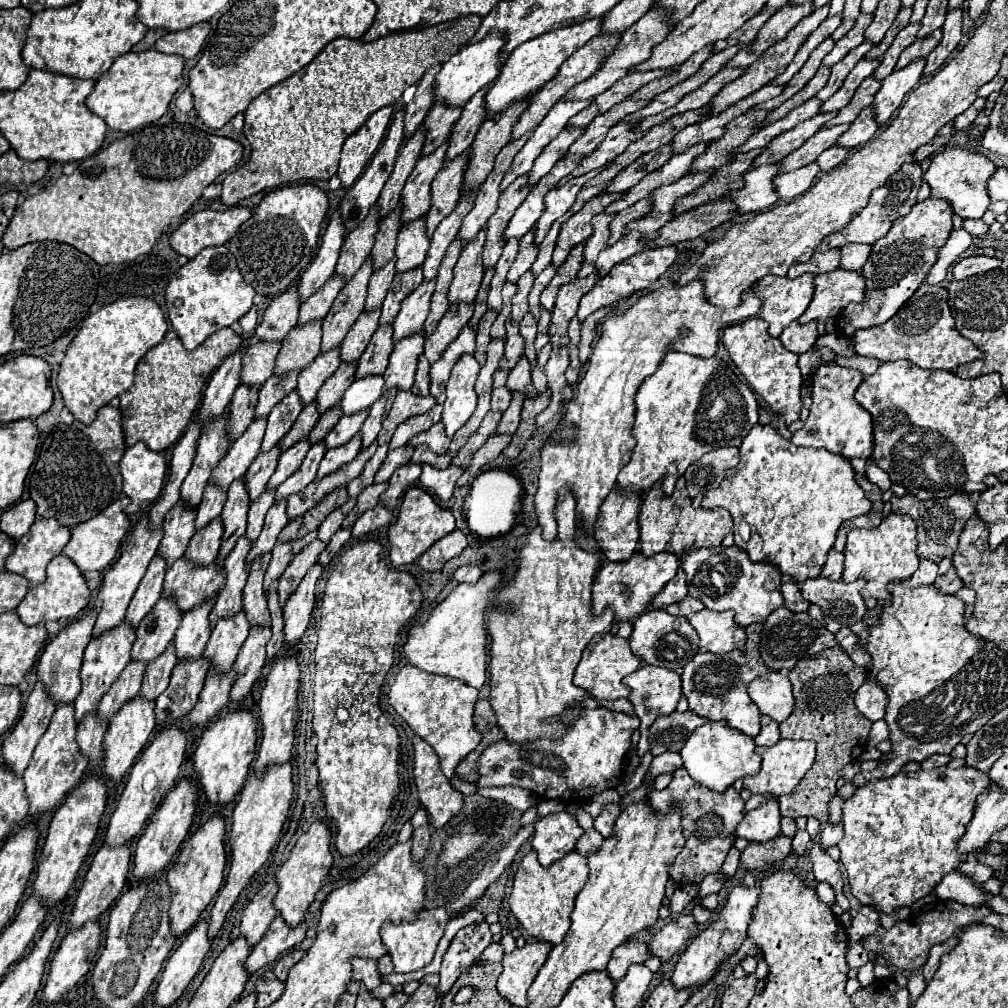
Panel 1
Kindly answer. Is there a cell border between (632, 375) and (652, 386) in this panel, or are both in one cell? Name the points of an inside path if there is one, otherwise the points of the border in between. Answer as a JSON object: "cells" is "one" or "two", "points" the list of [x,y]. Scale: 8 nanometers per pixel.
{"cells":"two","points":[[635,438],[632,434],[634,418],[636,418],[635,399],[641,383],[649,375],[655,373],[669,347],[675,348],[677,351],[697,355]]}

